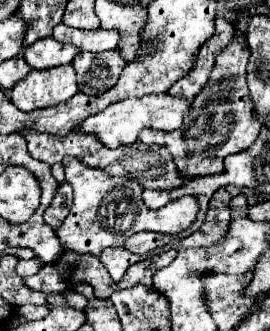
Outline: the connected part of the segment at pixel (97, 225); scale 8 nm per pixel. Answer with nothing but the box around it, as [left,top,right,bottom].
[57,158,199,256]

